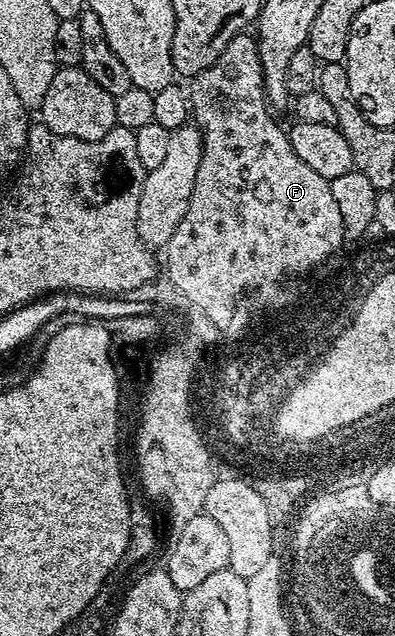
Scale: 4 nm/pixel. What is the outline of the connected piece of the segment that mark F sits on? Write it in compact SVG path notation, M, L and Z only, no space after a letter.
M251 33L235 34L230 40L230 44L226 44L222 56L218 56L218 60L214 60L214 64L210 64L210 68L206 68L201 74L191 79L190 114L204 141L202 160L198 164L197 179L194 180L193 195L190 196L186 214L175 228L174 234L170 236L168 244L163 247L164 262L162 258L162 266L163 269L164 266L168 269L168 278L172 281L173 288L184 297L183 301L188 306L199 303L212 318L216 319L216 322L220 323L220 326L225 326L225 323L229 323L233 319L233 298L236 298L240 288L249 285L253 280L266 279L267 277L276 278L279 274L287 271L304 270L305 267L309 266L309 263L314 263L316 259L328 254L328 251L332 250L332 246L339 242L342 215L338 213L338 203L335 202L333 194L330 193L329 179L318 176L318 172L314 172L308 165L302 164L302 160L298 160L285 127L280 127L272 119L273 113L264 97L264 77L262 76L262 66L258 60L256 39Z

